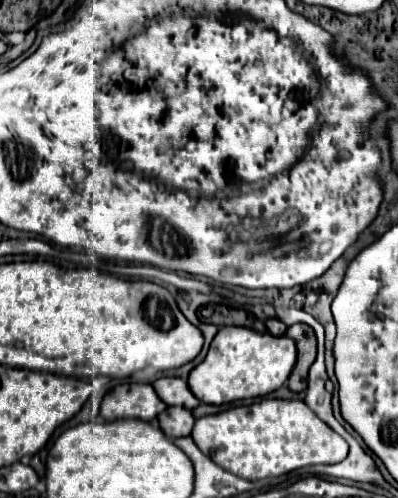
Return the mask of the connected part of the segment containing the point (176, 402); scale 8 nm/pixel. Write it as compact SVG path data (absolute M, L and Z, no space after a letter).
M158 378L154 384L154 390L156 394L160 396L160 400L168 406L182 406L182 408L188 408L188 410L194 410L200 402L196 396L192 396L186 380L182 378Z

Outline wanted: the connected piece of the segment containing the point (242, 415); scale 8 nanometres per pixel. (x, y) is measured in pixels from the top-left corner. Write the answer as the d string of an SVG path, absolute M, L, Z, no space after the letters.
M262 400L198 418L190 434L196 446L224 470L246 480L288 474L312 464L334 464L348 456L348 444L306 406L304 400Z

